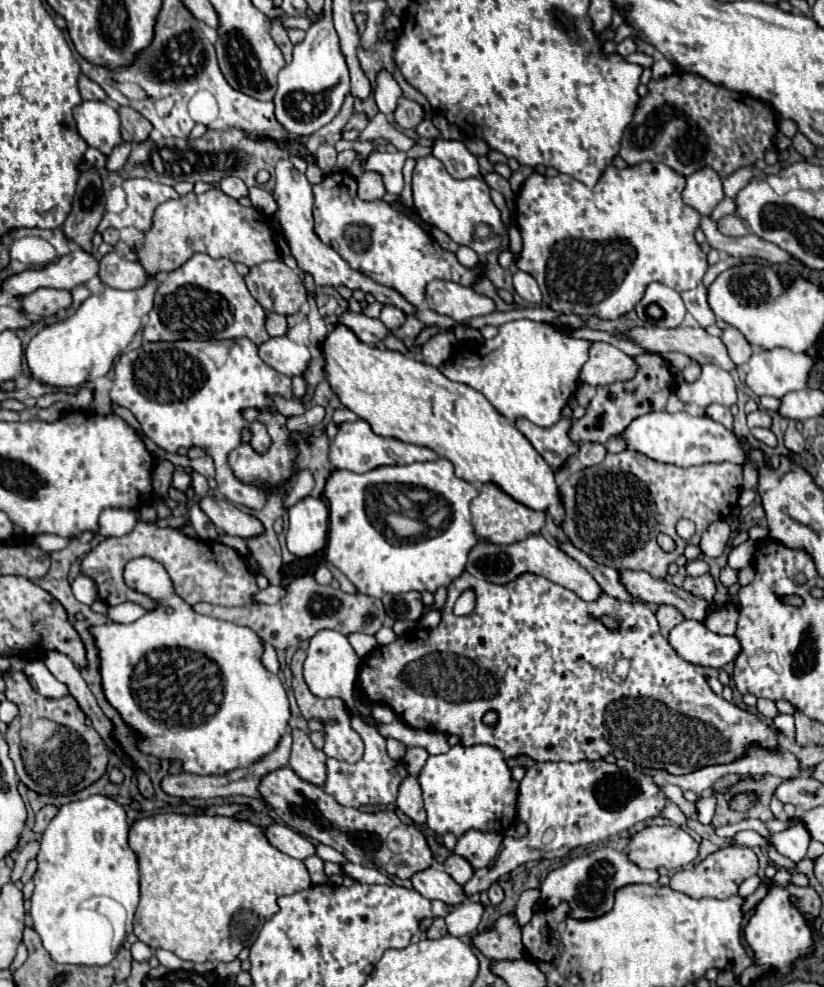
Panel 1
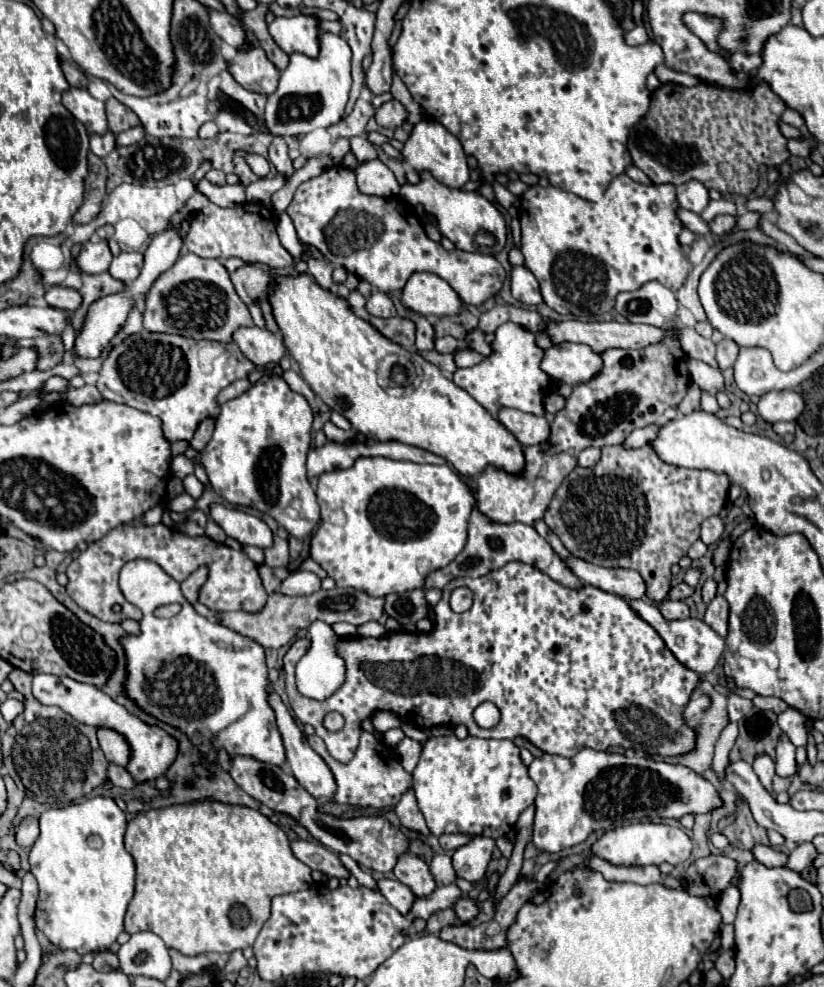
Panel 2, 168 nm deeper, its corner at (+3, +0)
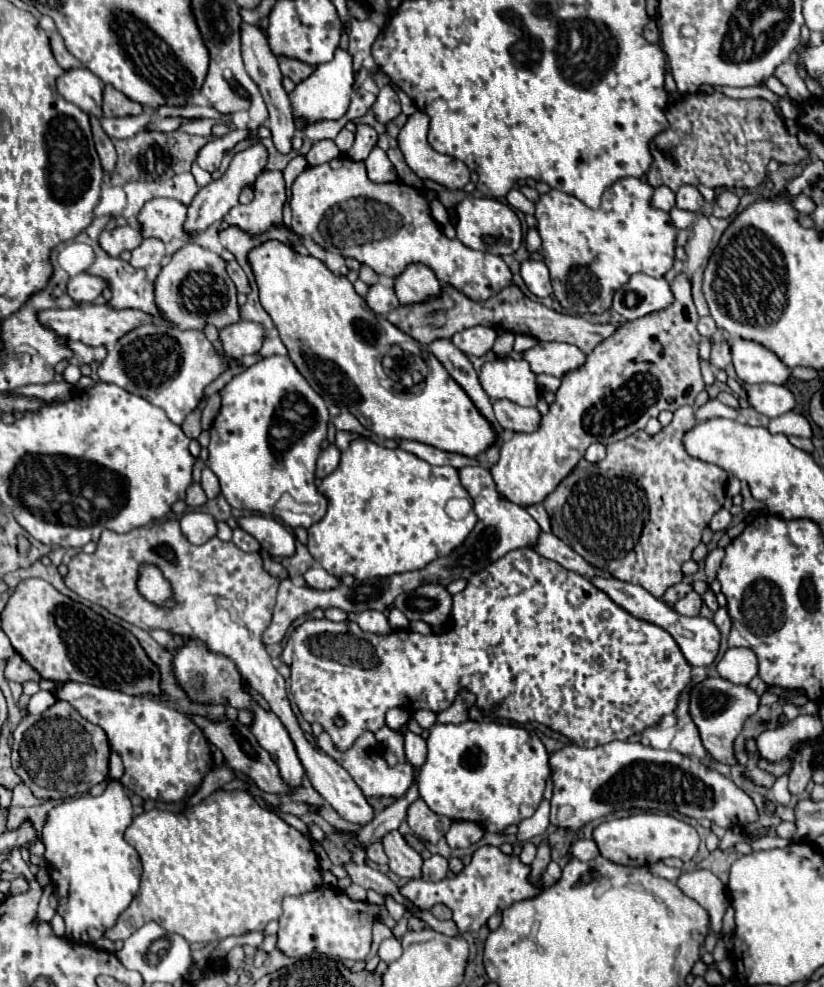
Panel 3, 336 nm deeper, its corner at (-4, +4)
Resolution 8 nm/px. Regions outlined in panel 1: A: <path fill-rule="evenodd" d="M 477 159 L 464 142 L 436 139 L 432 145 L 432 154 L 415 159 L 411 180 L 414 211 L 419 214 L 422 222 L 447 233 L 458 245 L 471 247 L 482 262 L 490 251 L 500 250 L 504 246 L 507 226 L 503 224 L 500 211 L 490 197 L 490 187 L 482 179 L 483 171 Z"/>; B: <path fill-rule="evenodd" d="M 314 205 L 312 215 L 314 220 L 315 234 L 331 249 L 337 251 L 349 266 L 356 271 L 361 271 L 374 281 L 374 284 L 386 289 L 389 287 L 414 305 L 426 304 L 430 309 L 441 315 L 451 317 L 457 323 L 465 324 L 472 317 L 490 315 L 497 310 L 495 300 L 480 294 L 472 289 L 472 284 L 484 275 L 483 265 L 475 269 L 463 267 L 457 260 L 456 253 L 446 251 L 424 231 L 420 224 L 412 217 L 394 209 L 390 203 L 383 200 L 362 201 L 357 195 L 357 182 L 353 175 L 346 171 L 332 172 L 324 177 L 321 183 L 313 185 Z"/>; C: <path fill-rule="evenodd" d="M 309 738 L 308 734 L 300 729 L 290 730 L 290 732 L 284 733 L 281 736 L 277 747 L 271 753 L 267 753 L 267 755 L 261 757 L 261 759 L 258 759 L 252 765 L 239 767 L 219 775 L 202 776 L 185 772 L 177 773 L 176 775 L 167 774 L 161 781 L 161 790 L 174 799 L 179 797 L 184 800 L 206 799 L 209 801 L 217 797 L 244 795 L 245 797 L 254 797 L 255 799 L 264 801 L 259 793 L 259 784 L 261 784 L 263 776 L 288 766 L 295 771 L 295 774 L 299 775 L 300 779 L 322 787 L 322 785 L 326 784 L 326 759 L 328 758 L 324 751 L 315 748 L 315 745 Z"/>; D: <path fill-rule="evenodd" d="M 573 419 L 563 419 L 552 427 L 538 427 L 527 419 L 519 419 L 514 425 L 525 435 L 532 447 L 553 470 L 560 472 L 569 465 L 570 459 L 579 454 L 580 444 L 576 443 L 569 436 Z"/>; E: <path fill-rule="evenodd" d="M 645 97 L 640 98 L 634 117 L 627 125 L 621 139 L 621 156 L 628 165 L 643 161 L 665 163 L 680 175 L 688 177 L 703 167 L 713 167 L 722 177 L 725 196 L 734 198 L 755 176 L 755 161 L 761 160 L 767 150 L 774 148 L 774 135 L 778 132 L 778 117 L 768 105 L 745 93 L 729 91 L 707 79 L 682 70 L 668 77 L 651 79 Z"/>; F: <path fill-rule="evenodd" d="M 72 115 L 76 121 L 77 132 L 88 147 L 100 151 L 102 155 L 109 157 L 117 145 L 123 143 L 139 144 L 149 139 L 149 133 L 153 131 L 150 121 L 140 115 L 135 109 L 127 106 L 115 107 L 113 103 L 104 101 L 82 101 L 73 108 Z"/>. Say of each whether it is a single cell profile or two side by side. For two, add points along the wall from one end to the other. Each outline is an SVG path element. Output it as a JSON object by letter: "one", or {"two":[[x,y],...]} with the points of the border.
{"A":{"two":[[432,153],[446,170],[456,178],[481,177]]},"B":{"two":[[471,286],[452,280],[434,278],[425,287],[425,302]]},"C":{"two":[[290,731],[290,748],[289,765]]},"D":"one","E":{"two":[[752,167],[750,165],[741,166],[722,178]]},"F":{"two":[[117,107],[120,121],[119,130],[124,142]]}}

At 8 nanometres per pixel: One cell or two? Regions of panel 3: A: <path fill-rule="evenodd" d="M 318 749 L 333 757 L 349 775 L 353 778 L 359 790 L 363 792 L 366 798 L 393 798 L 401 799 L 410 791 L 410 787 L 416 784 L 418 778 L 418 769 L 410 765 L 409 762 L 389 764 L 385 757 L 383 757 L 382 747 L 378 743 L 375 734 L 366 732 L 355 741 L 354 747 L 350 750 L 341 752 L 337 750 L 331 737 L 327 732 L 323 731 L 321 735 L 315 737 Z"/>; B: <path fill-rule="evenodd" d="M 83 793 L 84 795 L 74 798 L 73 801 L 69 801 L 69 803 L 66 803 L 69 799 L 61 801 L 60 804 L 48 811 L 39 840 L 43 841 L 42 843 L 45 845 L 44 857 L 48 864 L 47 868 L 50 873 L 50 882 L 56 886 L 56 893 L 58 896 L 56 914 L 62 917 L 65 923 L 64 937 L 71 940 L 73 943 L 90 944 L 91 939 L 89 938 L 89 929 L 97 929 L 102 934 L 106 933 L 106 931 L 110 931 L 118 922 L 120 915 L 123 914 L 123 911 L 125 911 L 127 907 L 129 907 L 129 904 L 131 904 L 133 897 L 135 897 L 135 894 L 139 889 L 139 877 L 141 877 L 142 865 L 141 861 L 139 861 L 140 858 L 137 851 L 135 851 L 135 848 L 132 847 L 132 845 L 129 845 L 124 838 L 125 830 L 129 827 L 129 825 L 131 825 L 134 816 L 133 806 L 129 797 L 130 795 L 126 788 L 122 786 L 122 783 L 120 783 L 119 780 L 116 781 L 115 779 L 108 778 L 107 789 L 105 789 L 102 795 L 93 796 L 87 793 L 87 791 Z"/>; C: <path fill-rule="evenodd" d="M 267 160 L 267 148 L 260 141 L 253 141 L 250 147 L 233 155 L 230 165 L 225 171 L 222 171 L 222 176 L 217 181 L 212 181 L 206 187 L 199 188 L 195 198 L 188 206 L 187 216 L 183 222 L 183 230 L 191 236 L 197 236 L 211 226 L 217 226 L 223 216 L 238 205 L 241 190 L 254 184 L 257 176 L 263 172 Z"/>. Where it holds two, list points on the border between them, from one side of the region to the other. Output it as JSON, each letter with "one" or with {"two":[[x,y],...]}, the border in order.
{"A":"one","B":"one","C":"one"}

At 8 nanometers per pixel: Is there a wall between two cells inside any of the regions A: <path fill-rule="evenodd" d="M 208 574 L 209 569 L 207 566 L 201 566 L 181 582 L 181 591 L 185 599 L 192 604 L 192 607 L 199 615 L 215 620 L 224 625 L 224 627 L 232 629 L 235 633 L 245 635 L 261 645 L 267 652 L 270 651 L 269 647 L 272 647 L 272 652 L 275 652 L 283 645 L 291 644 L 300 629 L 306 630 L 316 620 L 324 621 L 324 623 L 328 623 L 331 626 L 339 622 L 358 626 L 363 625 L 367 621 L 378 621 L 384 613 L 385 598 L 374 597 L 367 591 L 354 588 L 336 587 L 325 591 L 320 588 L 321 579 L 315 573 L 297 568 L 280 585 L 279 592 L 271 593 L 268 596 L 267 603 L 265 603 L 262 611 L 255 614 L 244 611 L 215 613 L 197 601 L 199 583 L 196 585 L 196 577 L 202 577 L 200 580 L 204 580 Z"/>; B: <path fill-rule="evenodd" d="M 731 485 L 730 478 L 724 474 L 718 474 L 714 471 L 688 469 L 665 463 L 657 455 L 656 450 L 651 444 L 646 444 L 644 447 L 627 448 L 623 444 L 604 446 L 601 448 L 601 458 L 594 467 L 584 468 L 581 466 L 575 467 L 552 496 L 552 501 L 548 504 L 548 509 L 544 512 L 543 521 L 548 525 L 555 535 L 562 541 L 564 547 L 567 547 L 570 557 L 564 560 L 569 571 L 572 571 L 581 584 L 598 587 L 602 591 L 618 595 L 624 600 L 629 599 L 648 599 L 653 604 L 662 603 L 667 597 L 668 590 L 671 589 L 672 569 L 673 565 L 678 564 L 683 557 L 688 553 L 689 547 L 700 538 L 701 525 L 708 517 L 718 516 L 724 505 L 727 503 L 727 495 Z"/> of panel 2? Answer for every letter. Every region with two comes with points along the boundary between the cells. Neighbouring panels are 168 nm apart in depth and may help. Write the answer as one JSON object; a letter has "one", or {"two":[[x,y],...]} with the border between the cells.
{"A":{"two":[[320,589],[307,595],[289,595],[279,592]]},"B":{"two":[[571,556],[577,556],[600,566],[632,568],[643,580],[647,598]]}}

